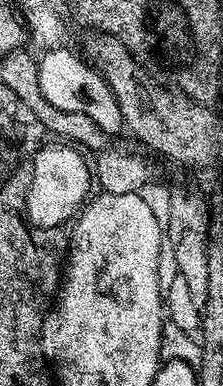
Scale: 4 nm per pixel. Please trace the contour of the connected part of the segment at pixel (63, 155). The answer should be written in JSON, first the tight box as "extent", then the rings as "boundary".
{"extent":[26,142,92,229],"boundary":[[[66,142],[43,143],[34,156],[32,186],[26,198],[27,221],[36,229],[63,227],[87,203],[92,188],[92,168],[77,147]]]}

